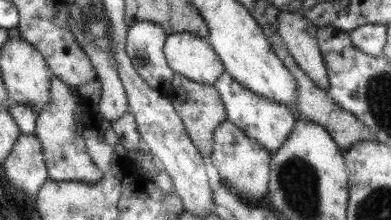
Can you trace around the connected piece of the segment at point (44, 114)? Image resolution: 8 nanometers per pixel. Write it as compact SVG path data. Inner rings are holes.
M53 77L51 78L50 91L51 102L37 114L34 132L42 146L48 178L53 181L97 183L101 180L103 173L97 168L97 165L91 160L90 154L87 152L83 134L86 126L77 116L77 108L72 96L72 87Z

